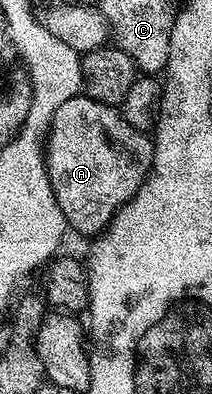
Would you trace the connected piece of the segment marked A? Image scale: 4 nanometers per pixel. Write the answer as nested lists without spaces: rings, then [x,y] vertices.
[[[85,96],[67,100],[56,110],[50,132],[45,142],[47,174],[51,180],[56,204],[66,217],[66,225],[71,231],[83,234],[87,240],[102,233],[120,207],[144,184],[150,175],[150,165],[154,159],[154,143],[145,130],[137,130],[128,124],[126,115],[117,106],[100,104]]]

